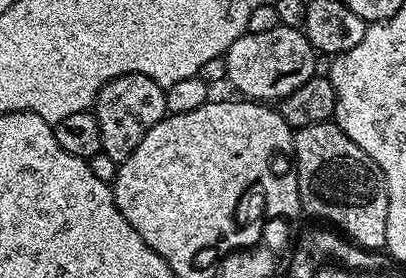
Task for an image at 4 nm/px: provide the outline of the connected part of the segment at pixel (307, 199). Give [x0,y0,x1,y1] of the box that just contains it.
[293,120,389,251]

